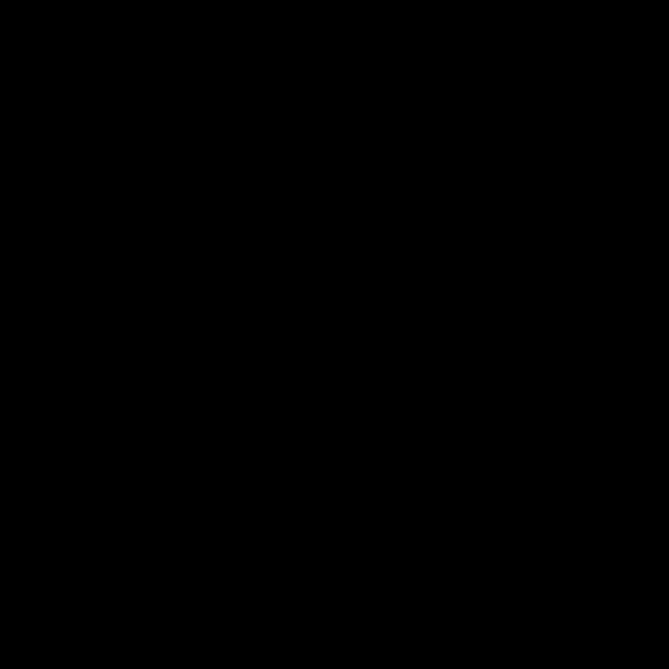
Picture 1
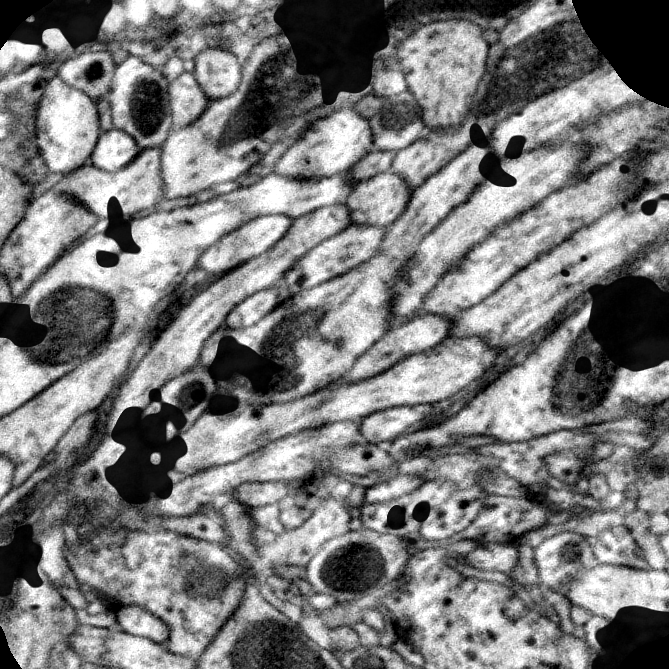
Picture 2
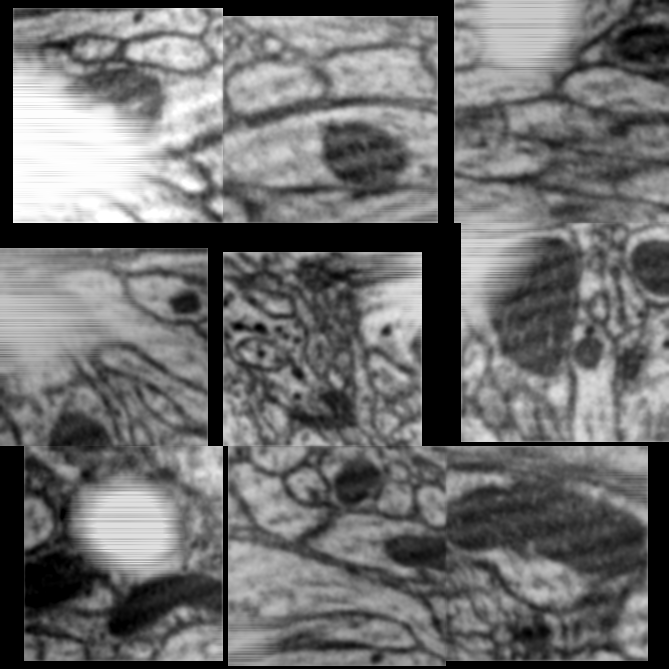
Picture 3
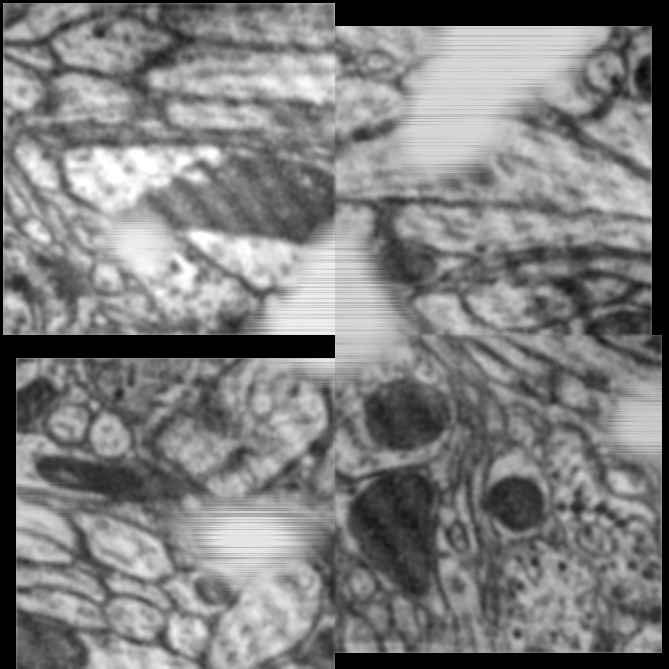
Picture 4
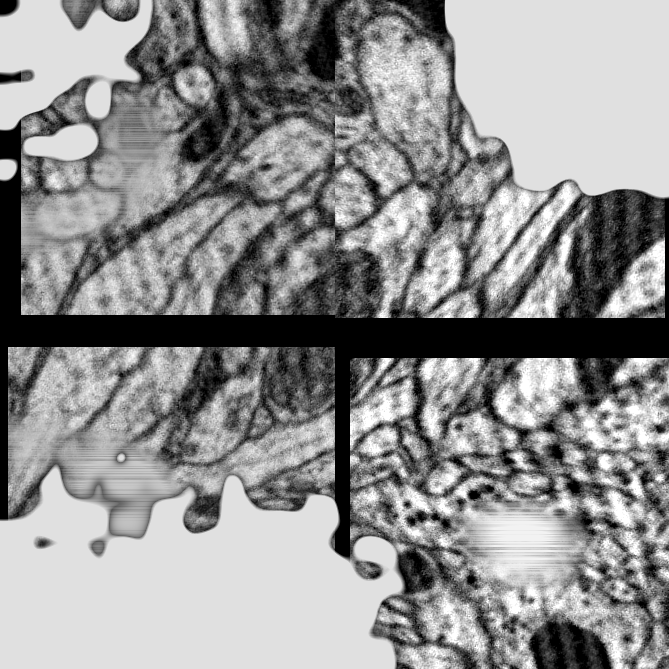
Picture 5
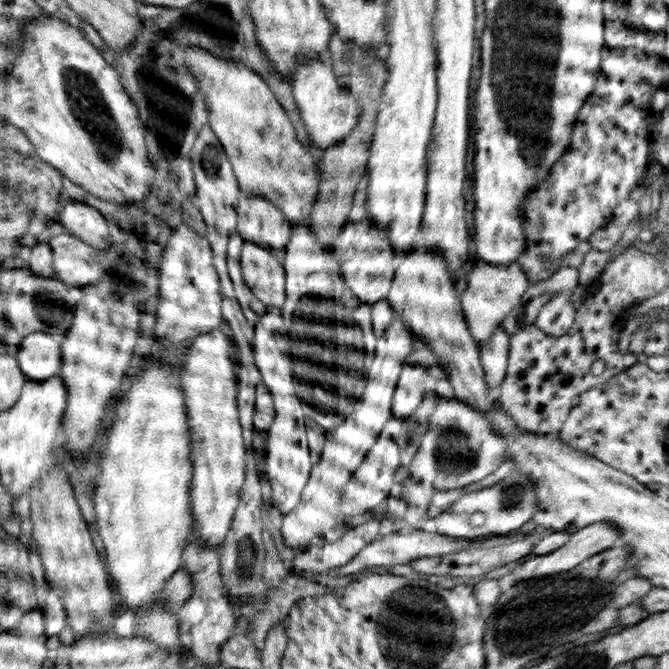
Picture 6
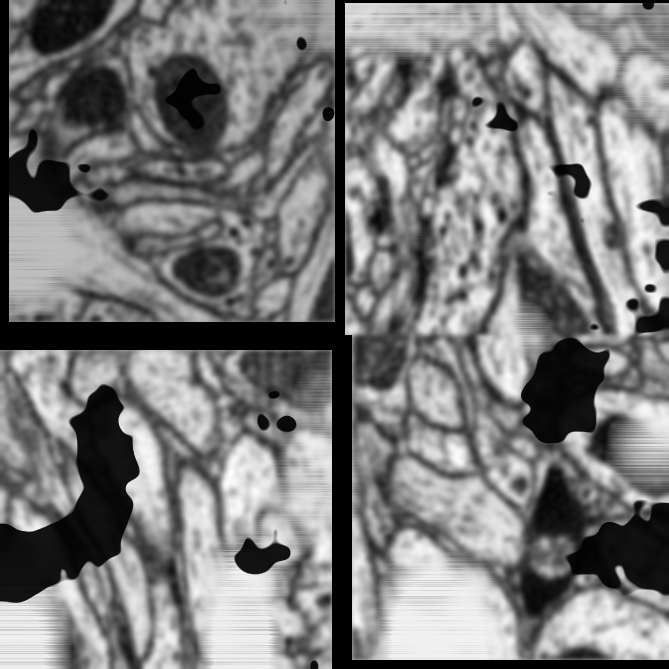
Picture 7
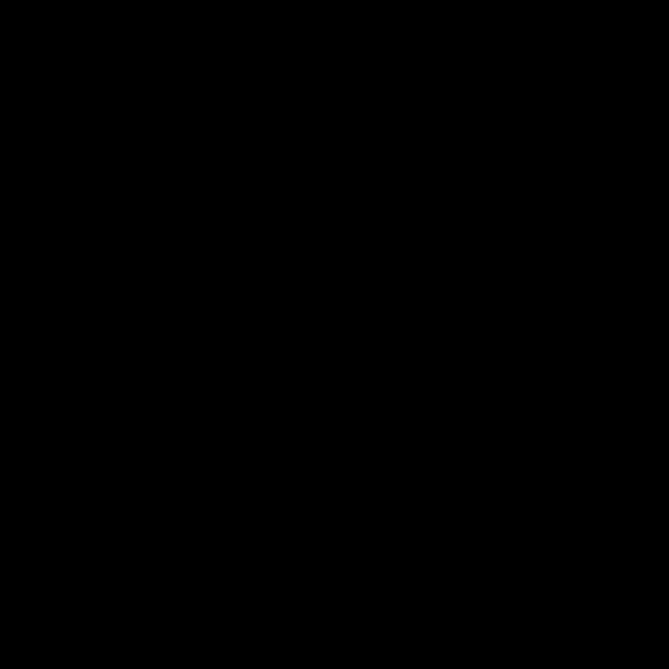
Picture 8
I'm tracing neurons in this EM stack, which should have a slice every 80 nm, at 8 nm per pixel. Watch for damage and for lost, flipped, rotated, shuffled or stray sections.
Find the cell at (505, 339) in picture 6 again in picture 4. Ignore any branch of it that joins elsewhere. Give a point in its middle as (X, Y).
(627, 481)

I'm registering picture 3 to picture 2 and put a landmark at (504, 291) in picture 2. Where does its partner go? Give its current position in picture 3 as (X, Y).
(502, 186)

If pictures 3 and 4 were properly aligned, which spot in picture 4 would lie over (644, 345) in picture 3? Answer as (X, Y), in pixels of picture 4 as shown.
(506, 582)

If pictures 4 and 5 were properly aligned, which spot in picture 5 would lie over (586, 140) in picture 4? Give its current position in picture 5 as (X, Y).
(144, 219)

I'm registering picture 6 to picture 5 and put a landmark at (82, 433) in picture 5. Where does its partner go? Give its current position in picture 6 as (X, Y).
(188, 562)

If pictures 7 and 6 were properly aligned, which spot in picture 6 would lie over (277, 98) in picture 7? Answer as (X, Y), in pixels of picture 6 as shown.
(332, 581)

